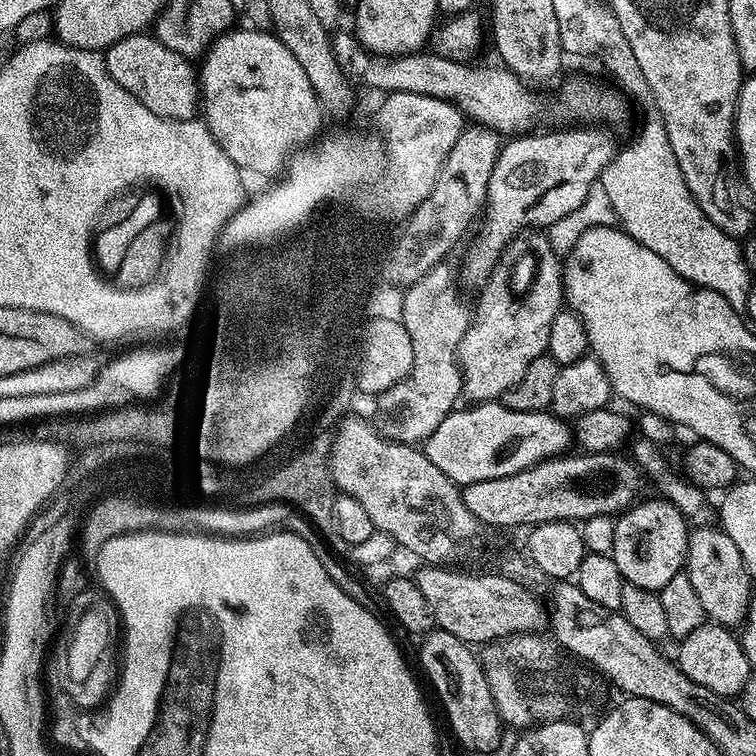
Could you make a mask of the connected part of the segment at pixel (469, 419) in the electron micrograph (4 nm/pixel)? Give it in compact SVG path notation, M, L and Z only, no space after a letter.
M476 402L472 408L461 407L453 410L452 413L443 420L430 434L428 439L423 441L422 451L424 455L452 479L453 485L463 486L474 482L486 482L490 478L506 478L518 474L522 470L532 468L536 464L541 464L543 460L559 458L569 451L568 443L571 445L574 440L574 432L568 428L563 419L553 416L551 411L546 412L519 412L510 410L503 402Z

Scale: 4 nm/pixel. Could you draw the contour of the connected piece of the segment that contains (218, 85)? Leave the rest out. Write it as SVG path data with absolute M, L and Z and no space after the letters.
M268 30L236 31L216 37L203 57L204 69L198 72L202 116L204 112L206 126L218 146L240 169L272 176L285 167L286 154L317 139L322 109L306 70L298 66L294 54L275 34Z

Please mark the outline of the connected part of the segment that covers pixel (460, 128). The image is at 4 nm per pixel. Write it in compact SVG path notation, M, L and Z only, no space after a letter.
M389 92L383 97L380 109L376 112L376 132L388 138L390 155L392 155L392 191L390 210L392 216L398 212L407 212L408 208L415 210L434 190L434 182L458 138L464 133L466 117L456 105L442 98L430 98L426 94L410 94L409 92Z

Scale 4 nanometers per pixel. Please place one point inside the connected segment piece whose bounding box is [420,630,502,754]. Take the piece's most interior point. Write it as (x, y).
(461, 683)

